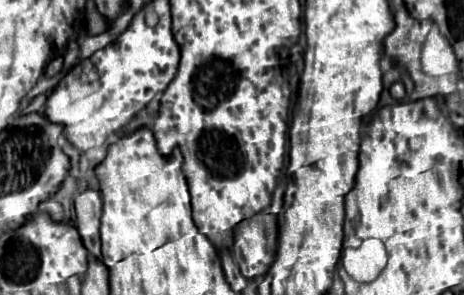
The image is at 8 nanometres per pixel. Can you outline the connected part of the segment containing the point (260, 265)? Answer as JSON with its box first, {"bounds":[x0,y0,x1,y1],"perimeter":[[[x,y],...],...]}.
{"bounds":[232,213,278,279],"perimeter":[[[258,213],[244,219],[234,229],[232,256],[246,279],[262,277],[276,255],[278,225],[276,215]]]}

